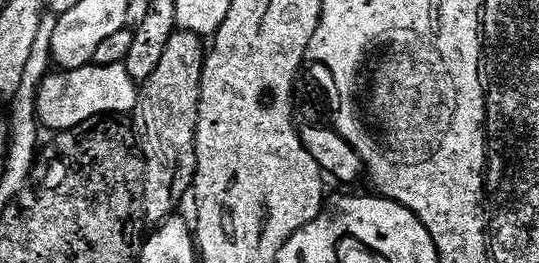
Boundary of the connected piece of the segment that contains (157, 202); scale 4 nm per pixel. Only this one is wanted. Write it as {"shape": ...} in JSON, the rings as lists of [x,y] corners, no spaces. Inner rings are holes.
{"shape":[[[180,29],[174,31],[171,41],[167,41],[167,49],[163,52],[163,58],[160,59],[159,65],[155,68],[155,73],[151,73],[151,77],[147,77],[145,83],[140,84],[137,92],[137,106],[131,112],[131,122],[133,130],[137,137],[137,145],[141,149],[141,157],[145,161],[145,196],[143,197],[143,205],[145,206],[145,221],[149,225],[160,225],[165,222],[171,215],[178,214],[181,202],[184,201],[185,195],[190,194],[193,177],[197,174],[197,118],[199,117],[199,105],[201,104],[201,70],[205,68],[205,57],[207,47],[202,36],[191,33],[190,31],[182,31]]]}

